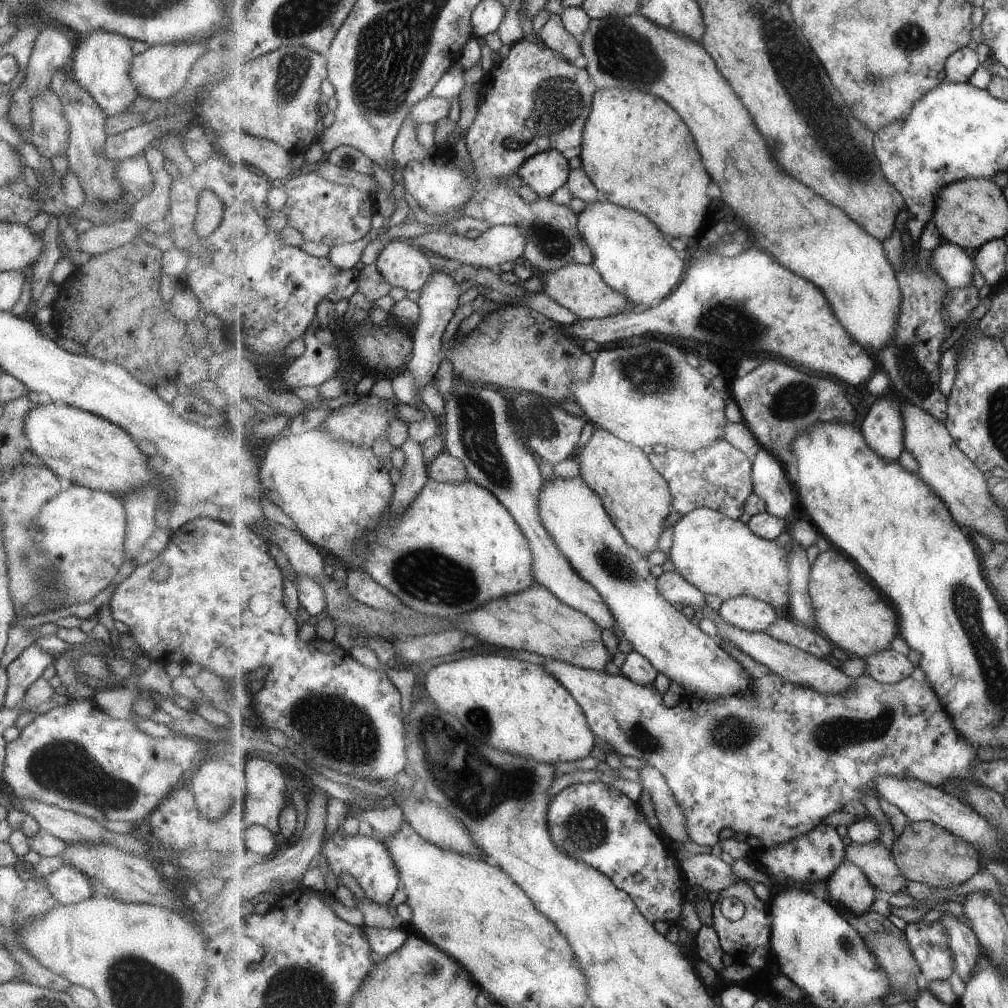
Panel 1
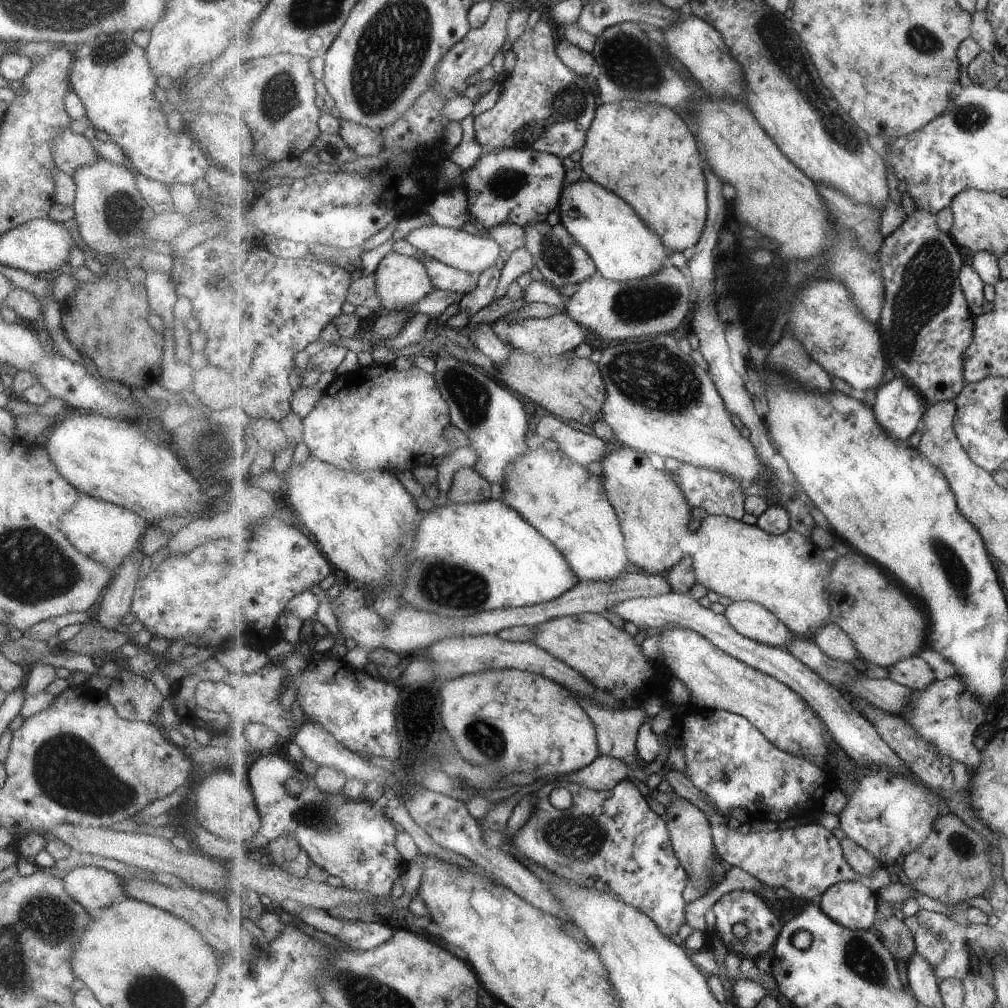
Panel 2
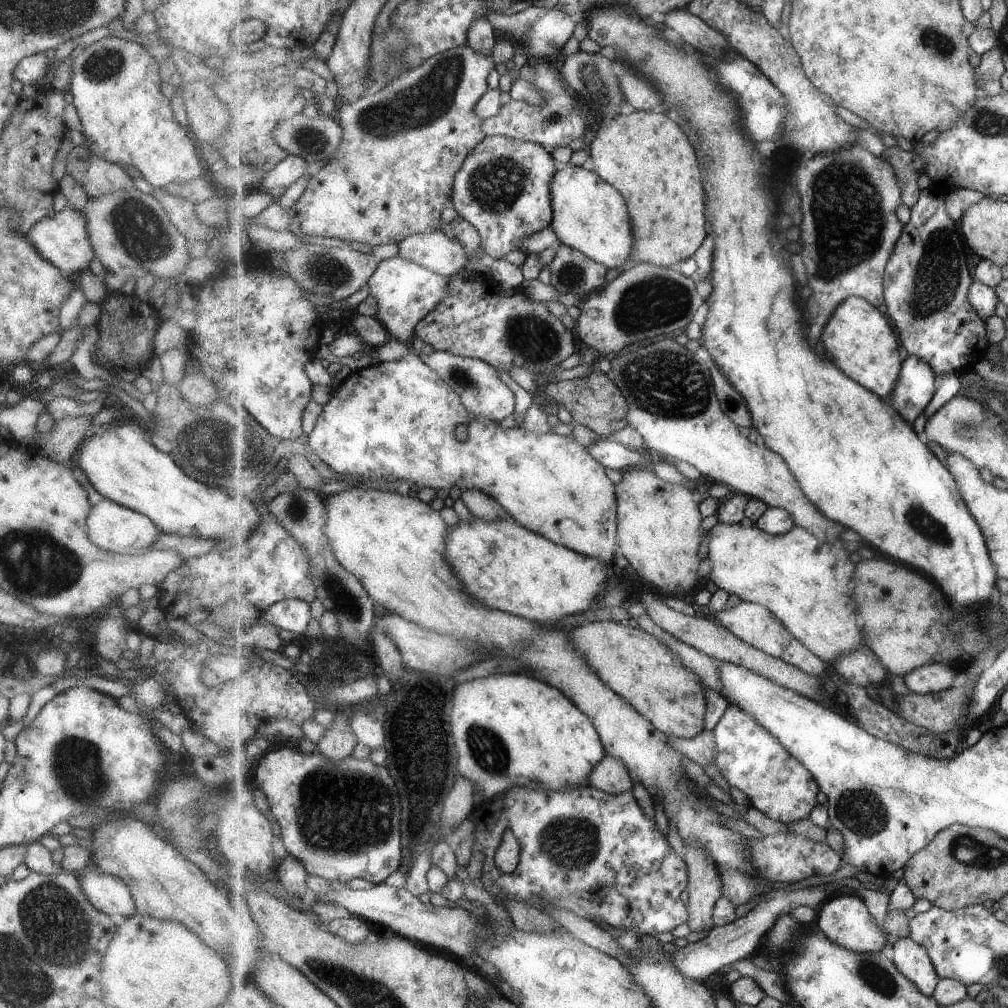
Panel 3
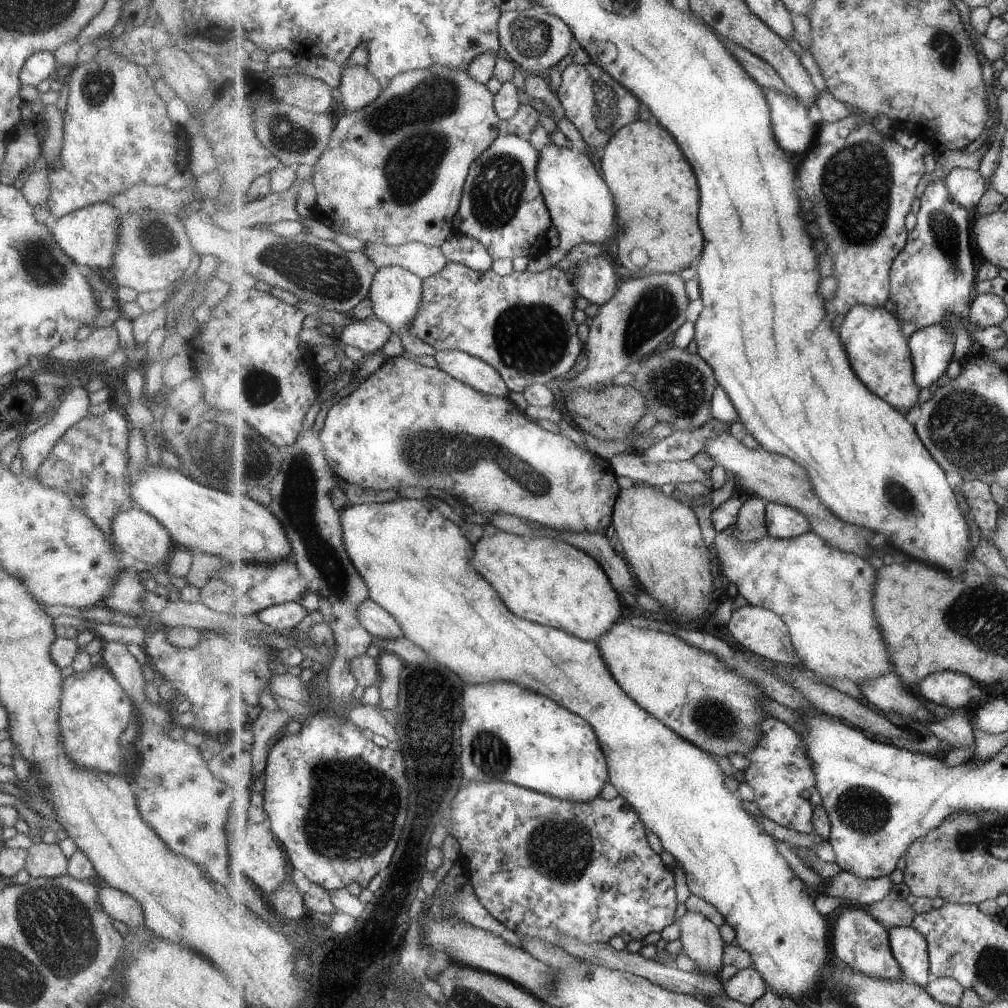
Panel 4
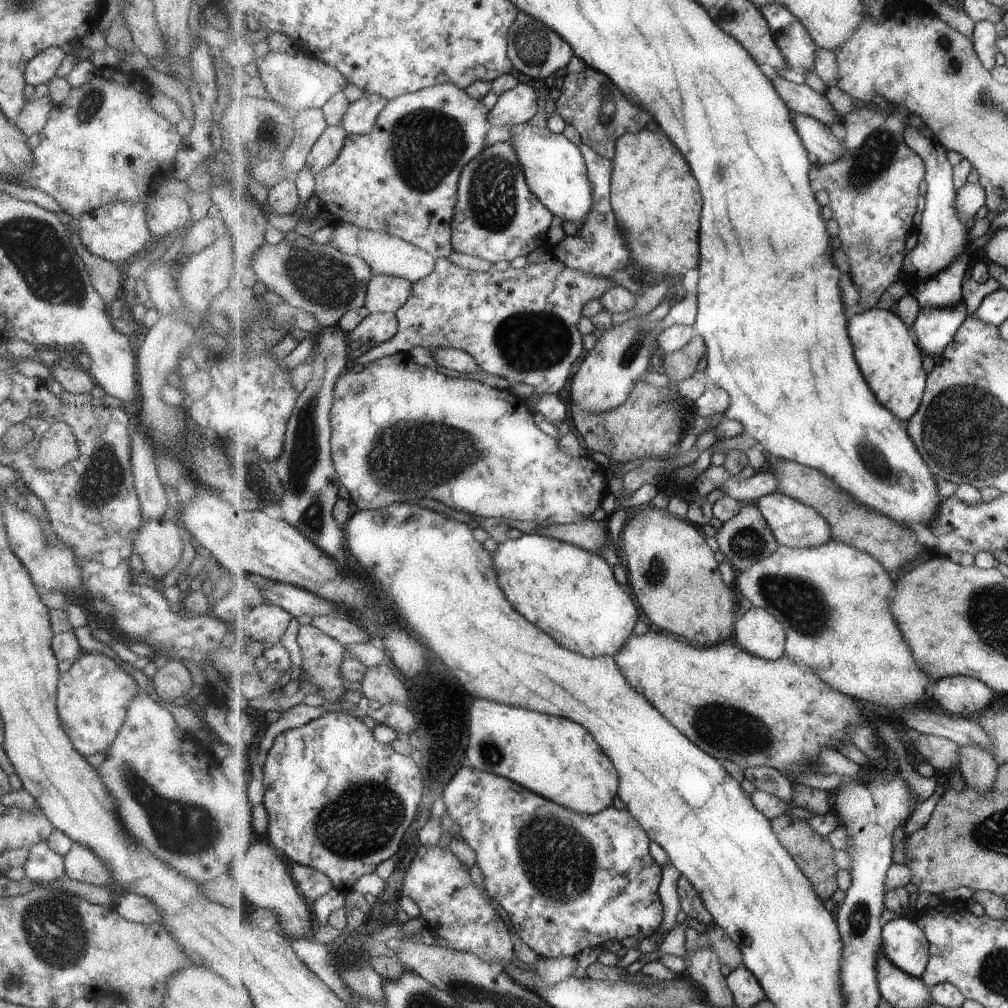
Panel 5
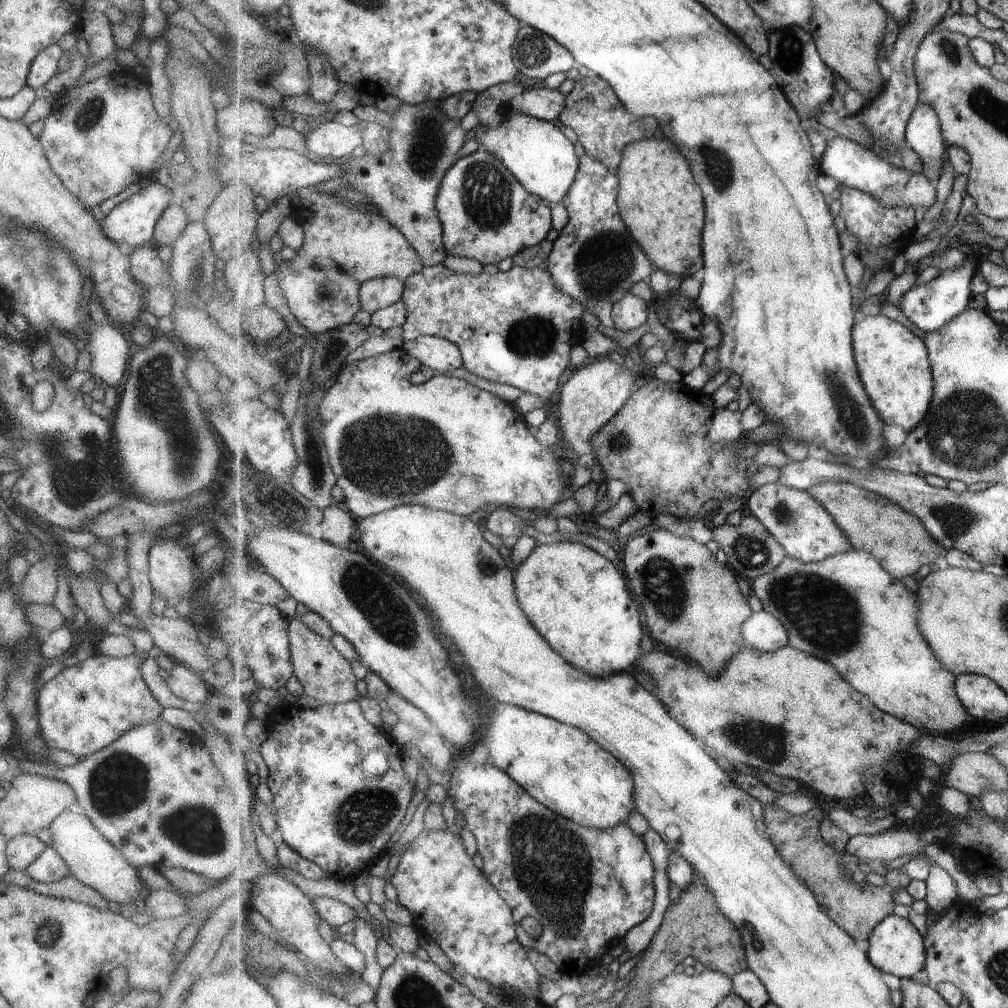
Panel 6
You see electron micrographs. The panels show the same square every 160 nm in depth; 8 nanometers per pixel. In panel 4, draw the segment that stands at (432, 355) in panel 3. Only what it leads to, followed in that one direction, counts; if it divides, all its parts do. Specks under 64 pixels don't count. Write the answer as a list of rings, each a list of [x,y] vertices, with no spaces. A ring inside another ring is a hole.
[[[457,349],[437,351],[434,358],[440,369],[466,385],[487,394],[509,396],[509,387],[498,369],[482,358]]]

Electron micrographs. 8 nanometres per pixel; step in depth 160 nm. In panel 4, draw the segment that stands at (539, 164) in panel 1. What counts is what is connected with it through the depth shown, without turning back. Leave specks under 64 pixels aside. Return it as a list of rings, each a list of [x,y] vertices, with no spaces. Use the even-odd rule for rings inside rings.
[[[501,135],[471,167],[462,203],[454,218],[454,230],[482,242],[495,260],[515,260],[519,256],[537,258],[545,254],[549,248],[548,232],[554,226],[554,220],[536,177],[538,164],[539,151],[526,138]]]

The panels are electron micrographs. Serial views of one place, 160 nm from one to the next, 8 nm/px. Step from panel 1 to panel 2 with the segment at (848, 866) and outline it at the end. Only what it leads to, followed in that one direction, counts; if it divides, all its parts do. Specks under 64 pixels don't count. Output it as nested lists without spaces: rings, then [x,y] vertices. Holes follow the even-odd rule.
[[[846,882],[832,886],[818,901],[818,905],[822,911],[845,928],[850,928],[854,931],[871,931],[875,930],[874,924],[878,921],[877,915],[877,899],[878,896],[867,885],[862,882]]]

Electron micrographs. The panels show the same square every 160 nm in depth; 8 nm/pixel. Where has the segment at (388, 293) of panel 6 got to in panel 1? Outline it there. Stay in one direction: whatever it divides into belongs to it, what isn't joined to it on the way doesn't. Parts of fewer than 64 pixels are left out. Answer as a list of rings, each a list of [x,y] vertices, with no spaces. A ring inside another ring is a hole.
[[[391,241],[376,258],[382,277],[407,293],[421,291],[434,273],[429,257],[404,241]]]

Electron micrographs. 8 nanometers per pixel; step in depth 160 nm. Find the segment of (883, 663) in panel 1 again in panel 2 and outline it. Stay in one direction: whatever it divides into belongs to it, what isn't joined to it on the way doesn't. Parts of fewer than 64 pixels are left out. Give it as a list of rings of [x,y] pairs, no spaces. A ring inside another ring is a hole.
[[[919,656],[900,660],[888,671],[888,678],[914,691],[925,691],[937,678],[935,670]]]

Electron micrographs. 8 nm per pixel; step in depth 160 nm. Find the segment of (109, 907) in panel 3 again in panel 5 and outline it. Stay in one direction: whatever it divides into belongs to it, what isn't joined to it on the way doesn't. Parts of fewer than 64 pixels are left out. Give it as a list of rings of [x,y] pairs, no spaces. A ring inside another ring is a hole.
[[[129,892],[120,894],[115,910],[121,918],[136,923],[159,923],[162,919],[156,906],[147,897]]]

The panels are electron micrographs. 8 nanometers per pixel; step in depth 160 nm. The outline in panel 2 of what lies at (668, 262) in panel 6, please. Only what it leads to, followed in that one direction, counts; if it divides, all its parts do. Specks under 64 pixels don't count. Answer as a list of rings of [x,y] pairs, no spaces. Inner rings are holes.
[[[637,101],[598,106],[579,162],[581,170],[589,179],[613,192],[619,192],[619,196],[623,196],[623,200],[627,200],[644,221],[647,220],[646,223],[658,233],[669,250],[681,252],[701,240],[703,226],[707,222],[707,184],[701,168],[697,140],[677,110]]]

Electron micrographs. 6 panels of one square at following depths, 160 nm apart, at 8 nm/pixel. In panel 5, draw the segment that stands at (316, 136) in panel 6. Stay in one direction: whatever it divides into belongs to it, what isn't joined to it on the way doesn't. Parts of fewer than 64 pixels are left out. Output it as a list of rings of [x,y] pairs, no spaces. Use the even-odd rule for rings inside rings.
[[[329,125],[327,130],[319,137],[308,154],[306,162],[312,167],[314,176],[324,168],[327,168],[336,158],[341,156],[350,137],[345,128]]]

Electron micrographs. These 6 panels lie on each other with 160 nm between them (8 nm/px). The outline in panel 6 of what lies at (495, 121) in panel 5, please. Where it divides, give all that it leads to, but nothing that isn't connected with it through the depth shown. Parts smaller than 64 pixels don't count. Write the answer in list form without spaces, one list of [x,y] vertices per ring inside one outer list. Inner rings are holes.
[[[546,87],[525,91],[520,112],[557,122],[566,107],[567,97],[557,89]]]

